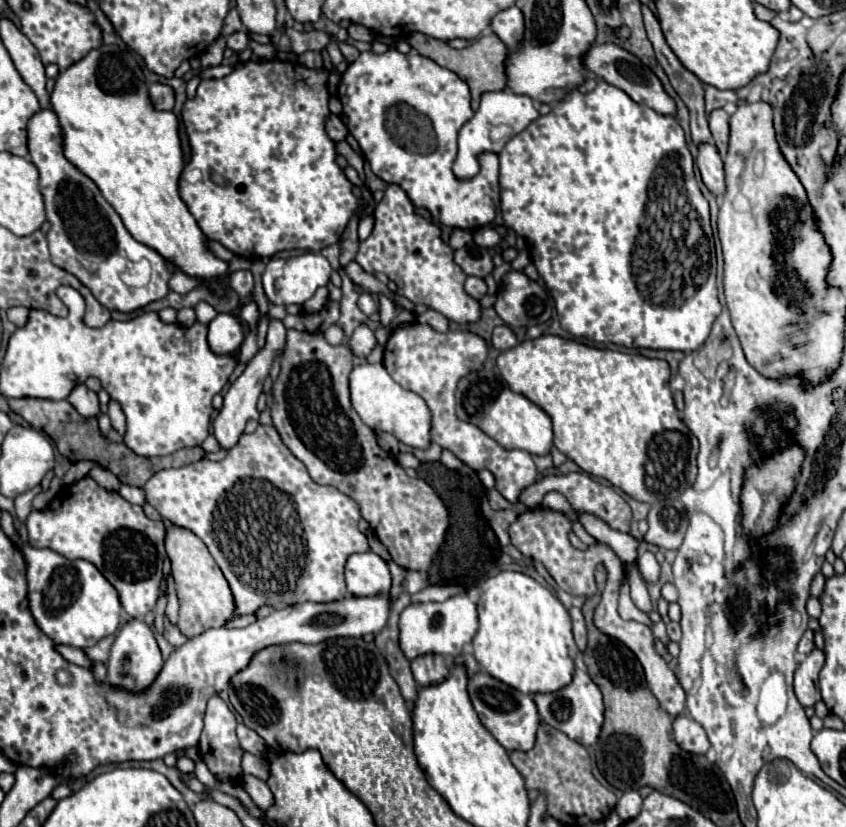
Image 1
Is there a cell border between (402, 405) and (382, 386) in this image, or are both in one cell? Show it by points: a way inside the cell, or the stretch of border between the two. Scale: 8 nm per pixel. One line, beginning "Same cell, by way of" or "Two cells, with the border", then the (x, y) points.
Same cell, by way of (391, 398)

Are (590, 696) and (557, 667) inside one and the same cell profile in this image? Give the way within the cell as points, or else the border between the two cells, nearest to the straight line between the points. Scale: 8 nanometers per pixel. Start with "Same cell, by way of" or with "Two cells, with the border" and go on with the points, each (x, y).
Two cells, with the border (534, 697), (536, 694), (551, 694), (553, 691), (561, 690), (561, 687), (568, 686), (573, 680), (575, 661), (581, 654)

